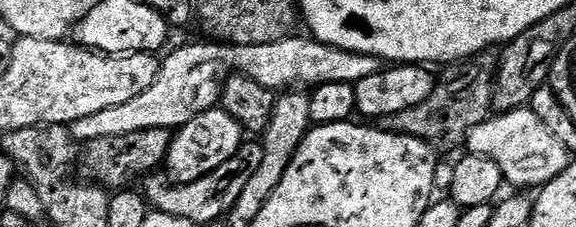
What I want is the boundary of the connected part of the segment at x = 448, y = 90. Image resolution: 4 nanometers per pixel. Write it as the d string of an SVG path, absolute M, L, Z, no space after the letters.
M492 50L482 51L469 59L462 59L438 82L437 88L427 97L427 101L419 101L411 109L403 109L403 113L391 113L379 121L382 131L390 131L396 135L415 137L429 144L434 151L444 153L452 147L461 147L465 138L475 129L475 125L484 123L493 111L493 86L497 80L499 59Z

